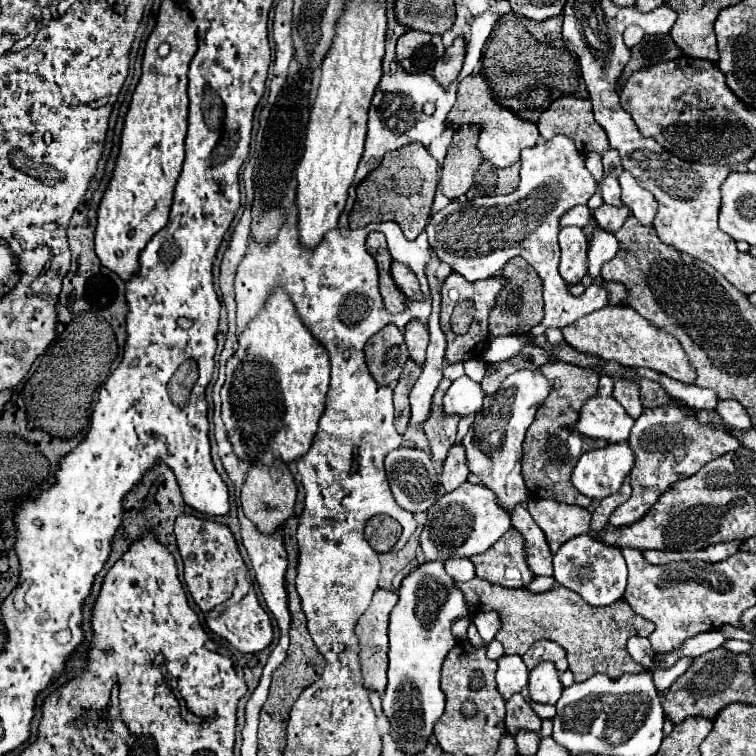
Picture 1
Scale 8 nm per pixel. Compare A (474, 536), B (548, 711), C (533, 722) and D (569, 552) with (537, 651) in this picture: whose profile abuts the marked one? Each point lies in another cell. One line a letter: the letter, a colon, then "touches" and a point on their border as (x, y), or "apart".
A: apart
B: apart
C: apart
D: apart

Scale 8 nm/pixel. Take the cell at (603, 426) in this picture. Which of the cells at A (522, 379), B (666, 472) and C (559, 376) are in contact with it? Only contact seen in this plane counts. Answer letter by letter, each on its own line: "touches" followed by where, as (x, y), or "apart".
A: apart
B: touches (630, 430)
C: touches (588, 399)

